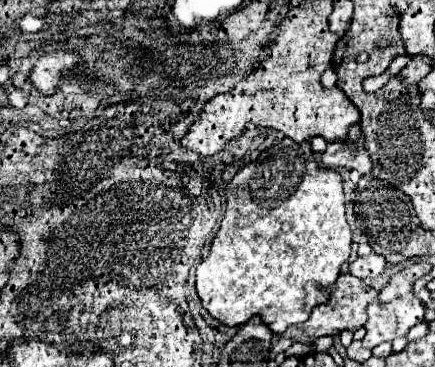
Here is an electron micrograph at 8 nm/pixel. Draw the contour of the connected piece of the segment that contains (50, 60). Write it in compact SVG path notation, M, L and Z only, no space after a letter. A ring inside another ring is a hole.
M71 51L47 53L31 69L31 81L43 95L51 95L55 91L57 81L63 75L67 75L67 69L71 69L77 61L79 61L79 55Z

